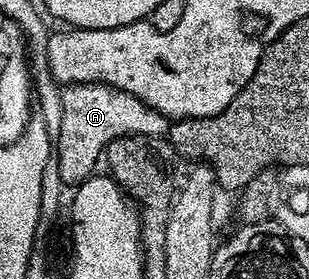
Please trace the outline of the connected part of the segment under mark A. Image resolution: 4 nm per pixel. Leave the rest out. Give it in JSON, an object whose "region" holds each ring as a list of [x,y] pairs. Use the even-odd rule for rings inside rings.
{"region":[[[74,83],[63,88],[64,108],[62,109],[61,131],[56,135],[54,154],[58,157],[58,173],[61,184],[79,185],[92,178],[97,170],[96,162],[101,162],[108,146],[123,135],[158,135],[163,136],[169,130],[170,120],[146,105],[138,97],[109,87],[106,83]]]}

